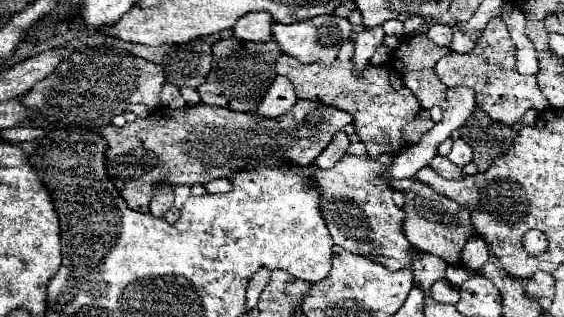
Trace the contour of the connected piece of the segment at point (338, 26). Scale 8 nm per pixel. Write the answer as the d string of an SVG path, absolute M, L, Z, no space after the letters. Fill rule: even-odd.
M317 16L295 24L273 22L273 40L277 40L277 44L285 54L297 58L301 64L315 64L315 62L331 64L337 58L341 44L349 40L351 32L353 32L353 26L349 24L349 20L345 18L339 20L337 16Z

